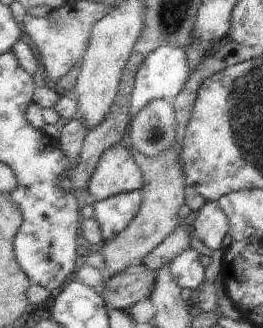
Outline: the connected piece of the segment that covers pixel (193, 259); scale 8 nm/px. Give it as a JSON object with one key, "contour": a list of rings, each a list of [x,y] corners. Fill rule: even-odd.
{"contour":[[[191,246],[170,261],[170,272],[182,289],[197,289],[204,283],[206,269],[199,261],[200,254]]]}

